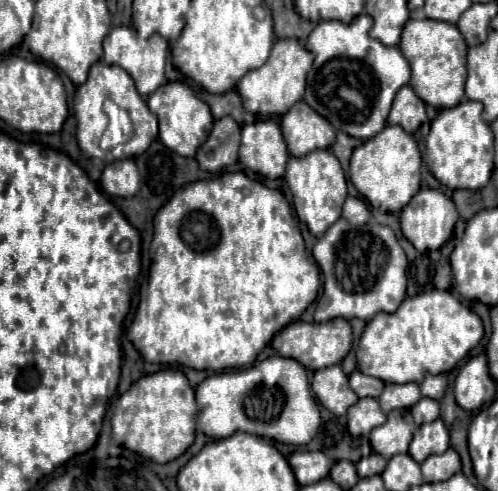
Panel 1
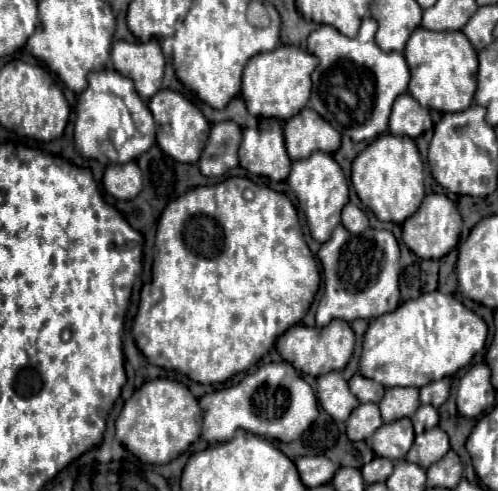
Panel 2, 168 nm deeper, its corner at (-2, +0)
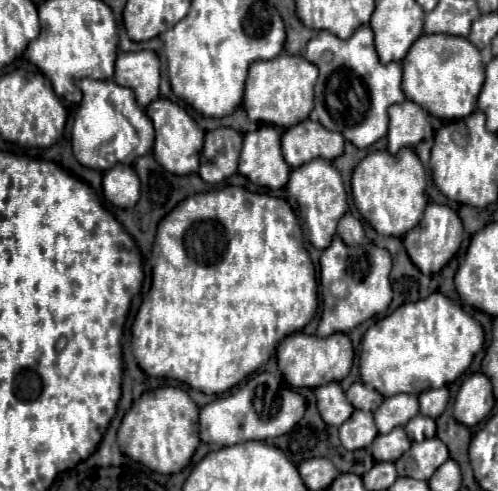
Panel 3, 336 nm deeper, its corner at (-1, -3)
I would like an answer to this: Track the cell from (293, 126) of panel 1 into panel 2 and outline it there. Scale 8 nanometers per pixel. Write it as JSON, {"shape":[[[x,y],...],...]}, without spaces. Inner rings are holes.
{"shape":[[[303,108],[297,116],[289,118],[283,128],[291,160],[301,160],[317,150],[331,154],[341,144],[341,134],[311,108]]]}

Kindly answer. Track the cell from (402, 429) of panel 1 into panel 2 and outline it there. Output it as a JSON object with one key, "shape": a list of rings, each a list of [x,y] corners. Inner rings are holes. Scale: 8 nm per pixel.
{"shape":[[[399,418],[395,422],[383,424],[371,440],[373,452],[377,456],[389,458],[389,460],[399,460],[405,458],[411,444],[413,444],[415,432],[413,432],[413,424],[409,418]]]}

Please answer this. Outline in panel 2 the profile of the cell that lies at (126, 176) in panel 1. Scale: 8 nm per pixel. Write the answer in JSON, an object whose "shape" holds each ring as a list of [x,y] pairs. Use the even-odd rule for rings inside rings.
{"shape":[[[135,162],[111,164],[103,176],[103,188],[107,194],[119,200],[133,200],[143,187],[141,170]]]}

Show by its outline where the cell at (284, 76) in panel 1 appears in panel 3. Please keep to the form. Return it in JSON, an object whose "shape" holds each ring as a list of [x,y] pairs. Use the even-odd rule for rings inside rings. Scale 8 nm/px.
{"shape":[[[278,55],[272,61],[256,61],[250,65],[244,93],[244,109],[250,121],[270,123],[282,129],[294,127],[308,119],[314,107],[314,83],[318,67],[300,55]]]}

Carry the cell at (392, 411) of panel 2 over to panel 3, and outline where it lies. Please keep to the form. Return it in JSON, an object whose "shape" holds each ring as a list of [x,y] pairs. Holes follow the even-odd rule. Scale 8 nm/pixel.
{"shape":[[[406,393],[384,399],[384,403],[374,411],[376,427],[382,435],[392,431],[394,427],[404,427],[404,423],[408,423],[408,419],[416,415],[418,415],[418,397]]]}

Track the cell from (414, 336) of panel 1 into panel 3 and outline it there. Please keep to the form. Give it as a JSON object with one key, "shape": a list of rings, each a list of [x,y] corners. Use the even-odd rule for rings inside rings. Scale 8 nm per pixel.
{"shape":[[[432,293],[426,299],[400,305],[364,333],[360,379],[384,397],[398,393],[420,395],[422,391],[454,383],[470,367],[482,345],[482,325],[442,293]]]}

